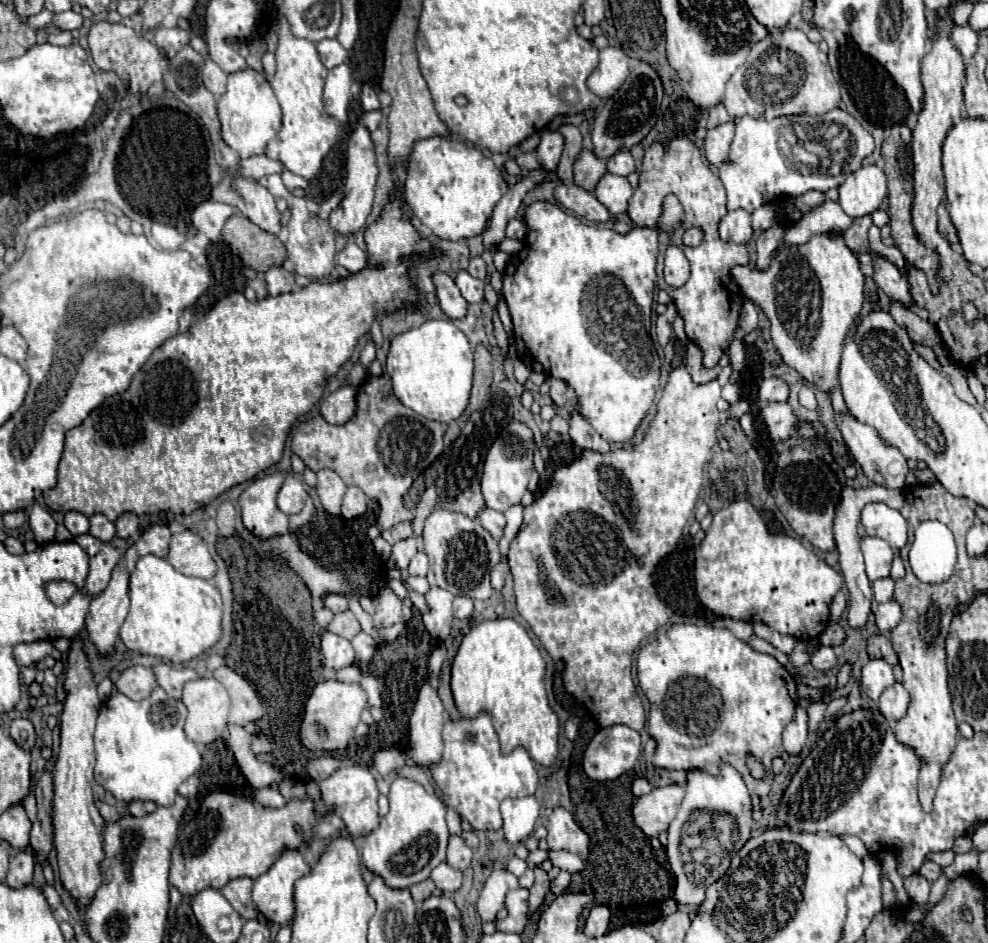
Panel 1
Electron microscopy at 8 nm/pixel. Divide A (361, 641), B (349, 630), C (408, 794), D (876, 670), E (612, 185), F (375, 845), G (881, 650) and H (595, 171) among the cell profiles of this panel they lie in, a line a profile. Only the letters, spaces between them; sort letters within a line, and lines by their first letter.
A
B
C F
D
E
G
H

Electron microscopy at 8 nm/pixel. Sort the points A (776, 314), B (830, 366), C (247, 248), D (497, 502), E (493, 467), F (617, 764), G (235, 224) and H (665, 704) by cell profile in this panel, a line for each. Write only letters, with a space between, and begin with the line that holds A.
A B
C G
D E
F
H

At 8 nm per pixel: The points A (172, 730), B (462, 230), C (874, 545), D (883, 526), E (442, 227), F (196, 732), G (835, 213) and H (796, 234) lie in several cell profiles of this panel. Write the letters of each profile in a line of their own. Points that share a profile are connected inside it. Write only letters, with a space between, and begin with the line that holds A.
A
B E
C
D
F
G H

